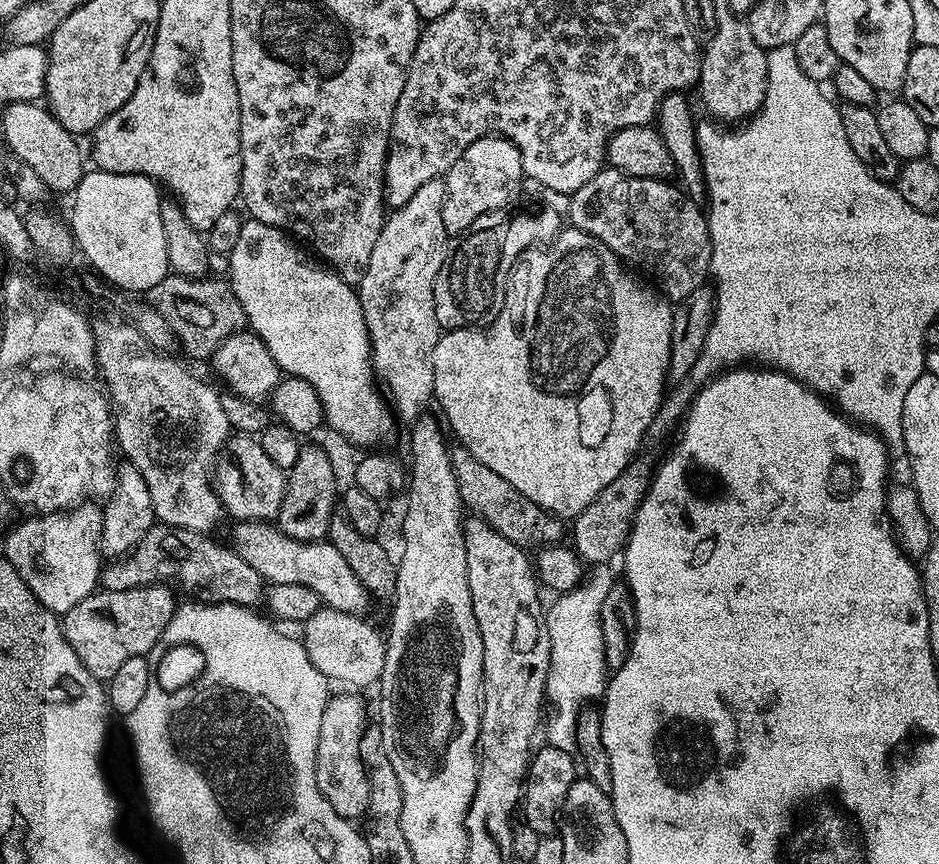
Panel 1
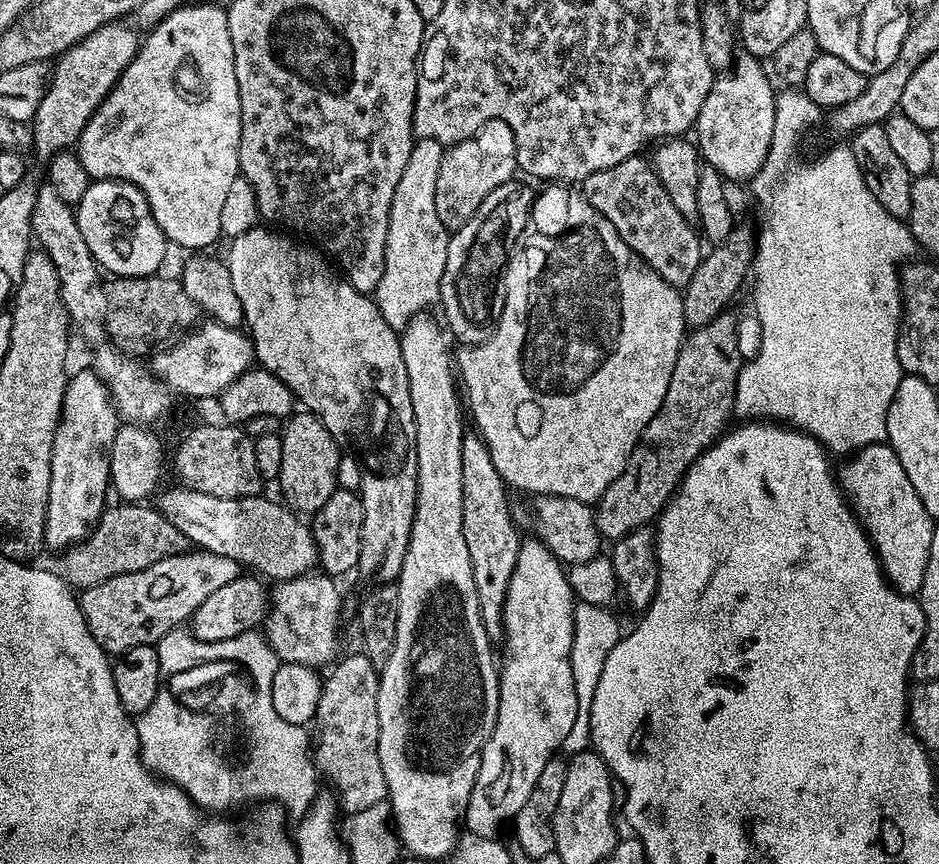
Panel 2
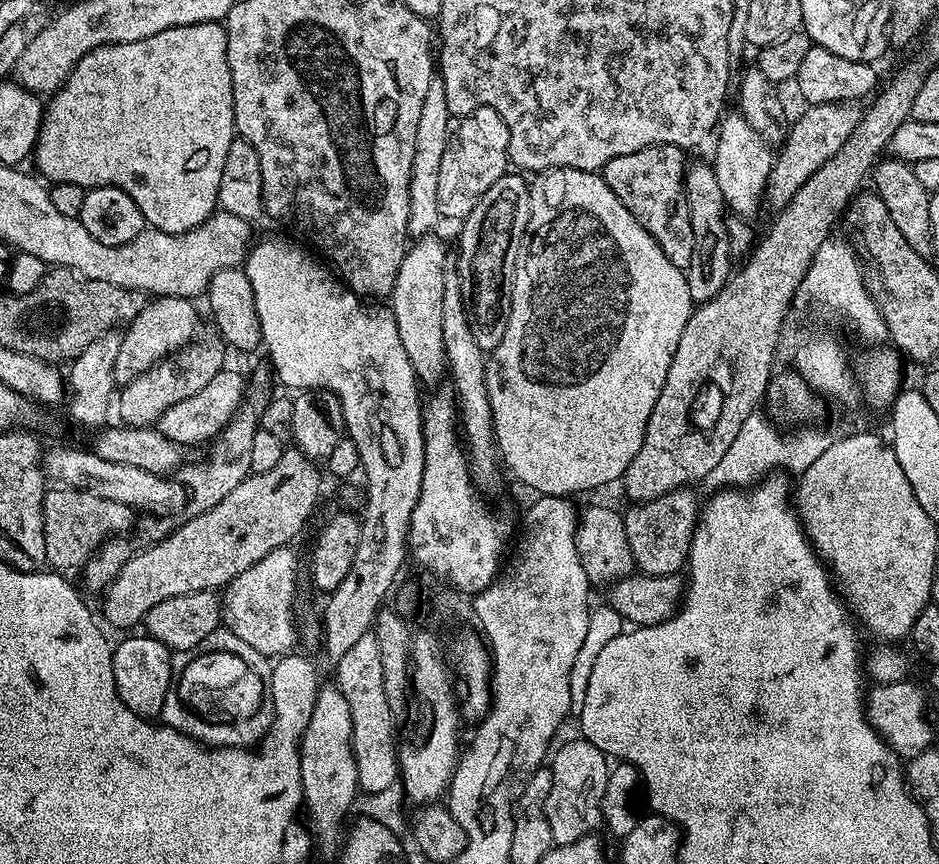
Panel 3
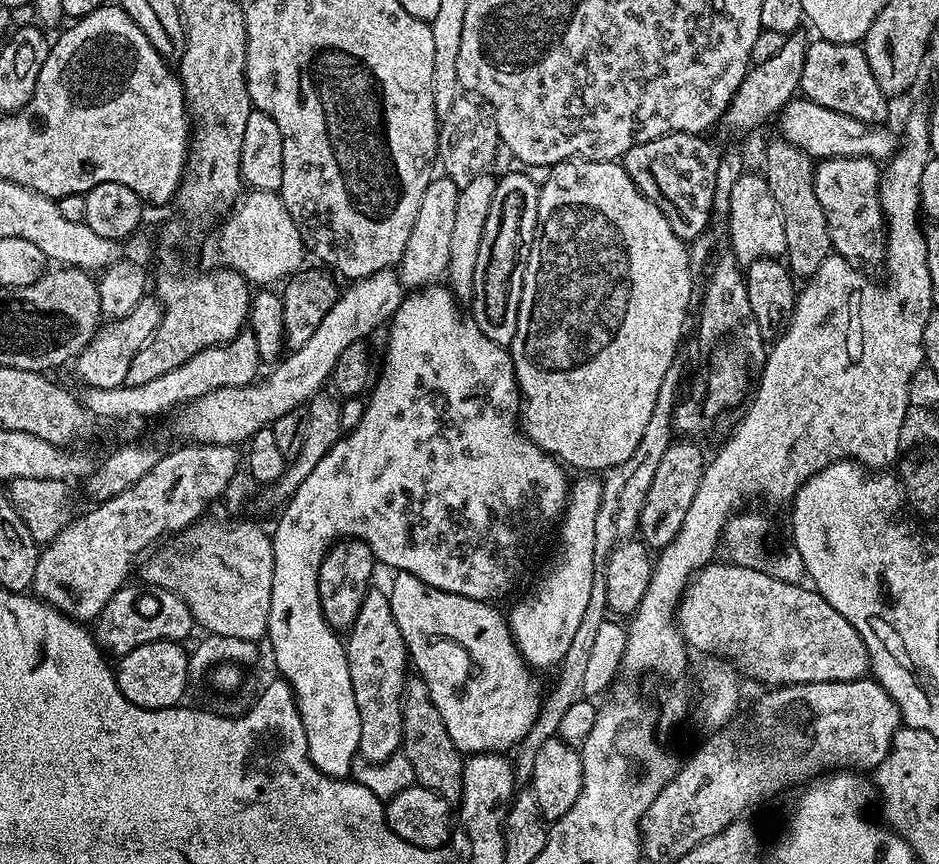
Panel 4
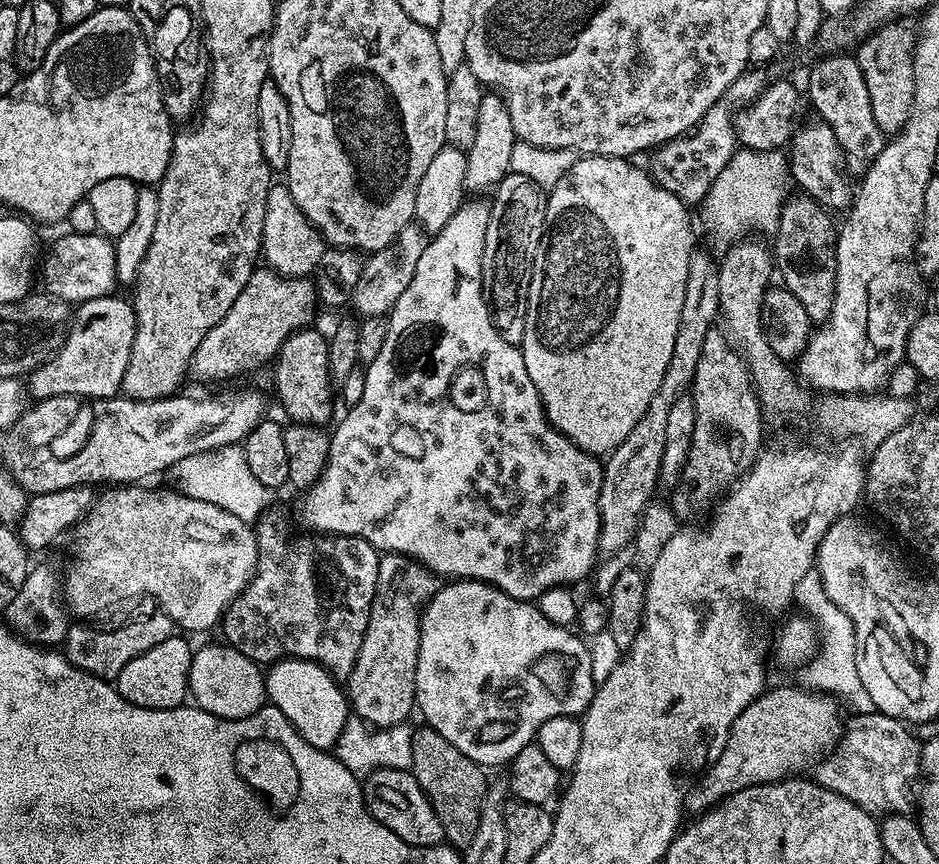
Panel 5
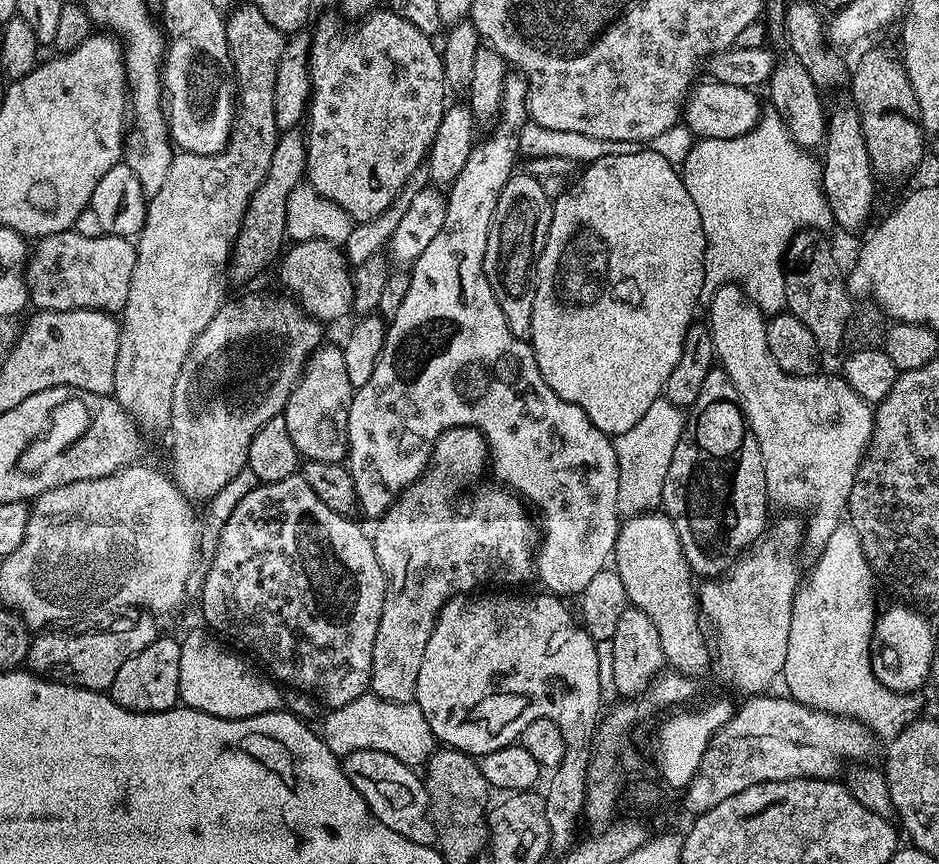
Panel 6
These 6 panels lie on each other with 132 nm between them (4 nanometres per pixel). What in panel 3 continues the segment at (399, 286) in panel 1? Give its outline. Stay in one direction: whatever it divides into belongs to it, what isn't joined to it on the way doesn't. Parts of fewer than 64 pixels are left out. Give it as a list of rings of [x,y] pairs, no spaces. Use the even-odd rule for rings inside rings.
[[[438,78],[430,82],[426,98],[422,101],[422,115],[418,117],[418,134],[414,134],[414,166],[410,170],[410,218],[408,235],[412,238],[429,235],[442,217],[438,210],[438,170],[442,166],[442,153],[446,151],[446,142],[454,117],[446,106],[446,90]]]

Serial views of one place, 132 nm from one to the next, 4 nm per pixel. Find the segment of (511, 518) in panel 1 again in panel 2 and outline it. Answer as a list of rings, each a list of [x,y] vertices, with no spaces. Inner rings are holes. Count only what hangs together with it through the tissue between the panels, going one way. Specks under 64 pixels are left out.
[[[525,495],[524,500],[512,504],[512,519],[521,529],[529,528],[533,537],[539,538],[561,564],[571,566],[586,562],[601,555],[602,537],[596,525],[596,514],[592,504],[584,504],[565,496]]]

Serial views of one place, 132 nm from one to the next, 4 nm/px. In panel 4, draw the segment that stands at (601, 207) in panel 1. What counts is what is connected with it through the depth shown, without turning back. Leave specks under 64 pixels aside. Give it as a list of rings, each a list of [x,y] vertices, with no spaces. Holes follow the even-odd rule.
[[[671,132],[645,144],[635,144],[622,158],[634,186],[662,210],[666,222],[670,222],[670,230],[685,242],[694,241],[709,230],[715,175],[722,152],[719,147],[704,144],[704,139],[694,132]]]

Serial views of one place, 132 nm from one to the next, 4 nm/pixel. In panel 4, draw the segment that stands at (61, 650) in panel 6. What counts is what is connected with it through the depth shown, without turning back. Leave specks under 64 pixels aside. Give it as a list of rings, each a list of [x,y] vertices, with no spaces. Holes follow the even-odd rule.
[[[132,587],[119,588],[112,601],[102,610],[100,617],[94,621],[94,635],[101,649],[112,648],[113,657],[119,658],[130,650],[138,650],[138,646],[146,646],[146,642],[187,641],[187,636],[194,629],[194,621],[186,602],[182,602],[178,594]]]

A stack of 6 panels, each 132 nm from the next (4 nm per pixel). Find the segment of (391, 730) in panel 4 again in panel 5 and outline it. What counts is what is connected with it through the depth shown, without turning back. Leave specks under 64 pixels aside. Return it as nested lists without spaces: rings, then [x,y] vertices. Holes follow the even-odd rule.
[[[401,552],[381,555],[366,634],[346,681],[351,711],[372,728],[389,728],[405,723],[409,719],[407,716],[416,708],[420,618],[424,605],[437,587],[436,573],[411,556],[404,556]]]

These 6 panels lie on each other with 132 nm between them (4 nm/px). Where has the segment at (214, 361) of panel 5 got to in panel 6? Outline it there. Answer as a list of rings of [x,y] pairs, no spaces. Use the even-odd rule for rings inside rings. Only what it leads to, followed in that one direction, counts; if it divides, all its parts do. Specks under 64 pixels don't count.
[[[304,240],[291,247],[279,261],[280,280],[296,295],[295,303],[321,322],[340,320],[349,315],[352,312],[352,272],[343,251],[329,240]]]

